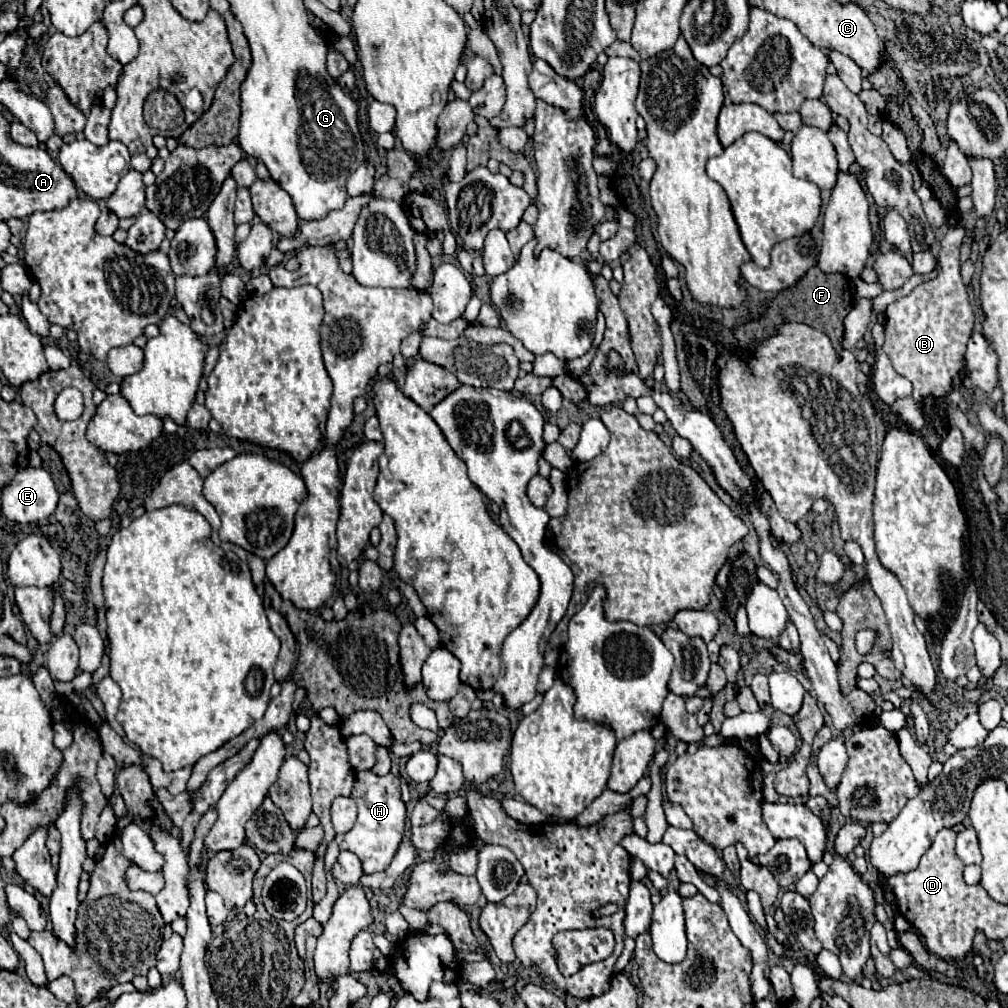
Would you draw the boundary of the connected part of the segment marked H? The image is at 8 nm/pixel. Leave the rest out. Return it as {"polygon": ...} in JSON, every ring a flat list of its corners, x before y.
{"polygon":[[357,771,351,797,357,801,359,815,357,815,353,829,347,831,345,835,341,835,337,845,341,849,353,851,361,859,363,873,385,871,389,867,391,859,395,857,397,847,403,839,403,831,405,831,407,809,405,809,405,803,401,801,399,779,393,773,379,777,379,775,373,775,371,771]]}

